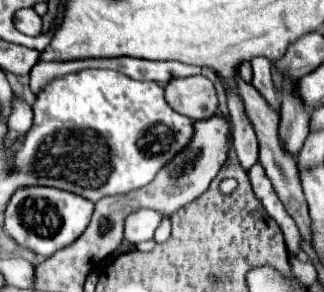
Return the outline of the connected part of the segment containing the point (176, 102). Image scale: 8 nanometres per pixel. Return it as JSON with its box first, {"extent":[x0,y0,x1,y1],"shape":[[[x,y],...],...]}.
{"extent":[165,75,219,121],"shape":[[[203,75],[169,81],[165,85],[165,99],[177,113],[195,121],[213,117],[219,103],[213,83]]]}

